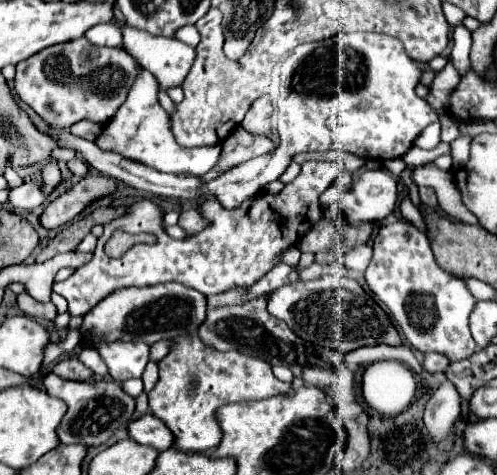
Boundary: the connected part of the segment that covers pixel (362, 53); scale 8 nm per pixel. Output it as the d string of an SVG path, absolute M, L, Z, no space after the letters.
M354 32L300 44L282 64L280 78L280 96L276 102L280 144L276 152L238 164L210 182L196 176L154 172L154 168L114 156L114 152L102 152L94 142L76 138L66 130L52 128L50 136L56 138L60 146L81 154L89 167L122 180L132 188L182 200L214 196L226 210L234 210L266 184L278 180L294 154L342 150L366 160L400 158L412 148L426 126L438 122L438 112L414 92L420 80L418 66L406 56L402 44L386 34Z

